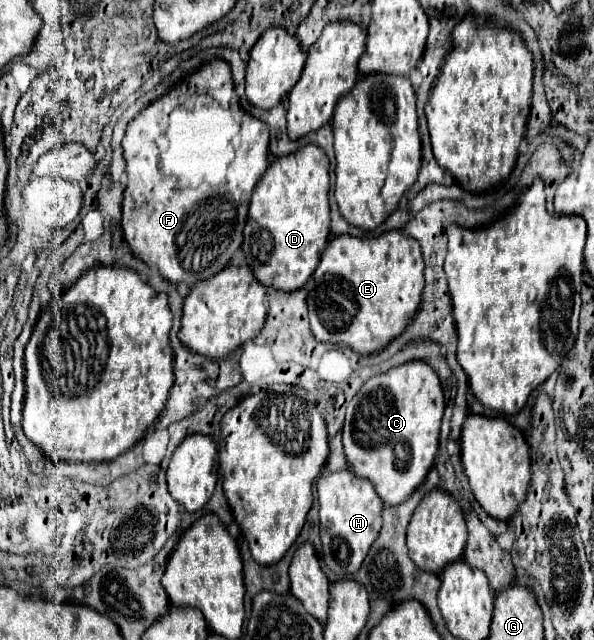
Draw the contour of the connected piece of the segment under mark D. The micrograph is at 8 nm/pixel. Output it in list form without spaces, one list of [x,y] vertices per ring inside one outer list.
[[[307,144],[297,154],[287,154],[269,164],[249,204],[241,250],[255,278],[269,288],[293,292],[305,286],[329,242],[329,160],[327,154]]]

